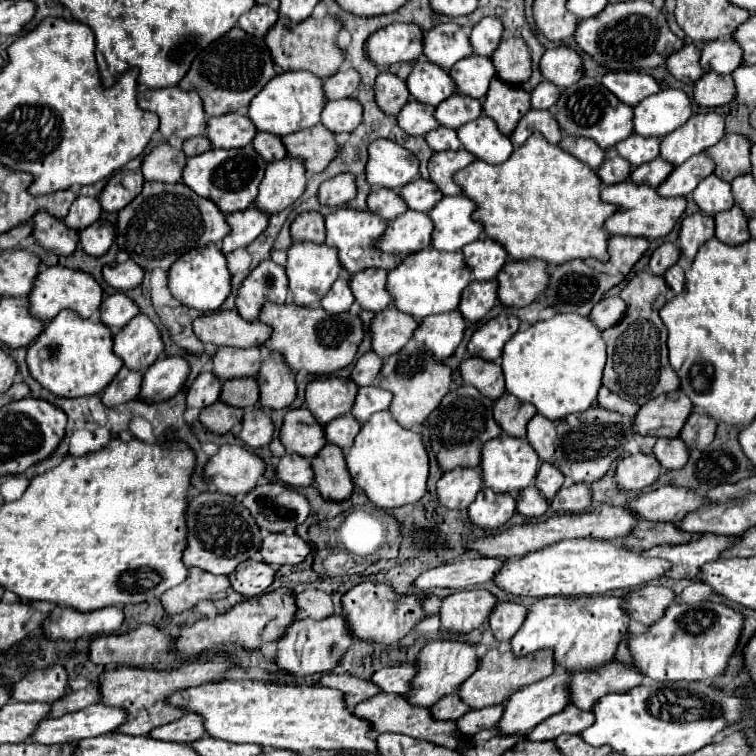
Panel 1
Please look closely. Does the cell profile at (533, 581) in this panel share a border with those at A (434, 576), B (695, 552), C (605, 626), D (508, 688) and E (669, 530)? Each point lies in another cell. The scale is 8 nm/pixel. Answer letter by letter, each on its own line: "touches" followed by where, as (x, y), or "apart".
A: touches (499, 570)
B: touches (660, 558)
C: touches (571, 595)
D: apart
E: touches (631, 548)

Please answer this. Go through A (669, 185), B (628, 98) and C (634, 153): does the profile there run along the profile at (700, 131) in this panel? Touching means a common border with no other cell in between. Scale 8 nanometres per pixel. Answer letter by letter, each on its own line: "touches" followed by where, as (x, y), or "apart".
A: touches (689, 158)
B: apart
C: touches (659, 146)

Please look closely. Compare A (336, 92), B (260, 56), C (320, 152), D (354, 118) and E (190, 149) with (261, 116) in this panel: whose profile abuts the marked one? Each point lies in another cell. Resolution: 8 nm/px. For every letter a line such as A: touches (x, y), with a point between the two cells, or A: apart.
A: touches (323, 90)
B: touches (259, 92)
C: touches (300, 130)
D: touches (321, 110)
E: apart

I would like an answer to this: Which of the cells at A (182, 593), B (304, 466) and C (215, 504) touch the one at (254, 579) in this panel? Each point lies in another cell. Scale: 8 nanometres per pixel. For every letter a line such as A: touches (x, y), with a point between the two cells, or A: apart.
A: touches (228, 582)
B: apart
C: touches (238, 565)

